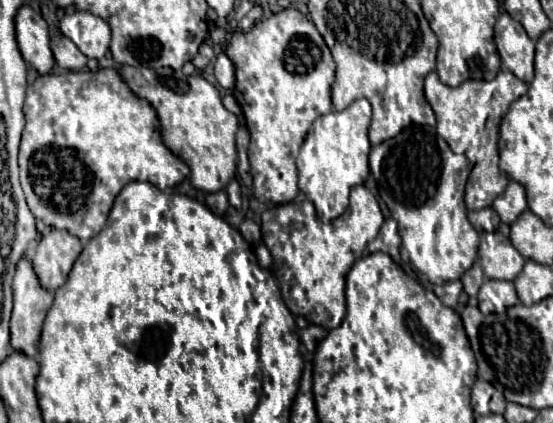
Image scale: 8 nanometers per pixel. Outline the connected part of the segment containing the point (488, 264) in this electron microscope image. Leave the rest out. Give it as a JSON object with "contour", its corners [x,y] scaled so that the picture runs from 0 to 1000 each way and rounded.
{"contour":[[[904,548],[872,558],[864,586],[864,624],[882,657],[929,662],[940,648],[948,619],[951,615],[944,610],[944,600]]]}

